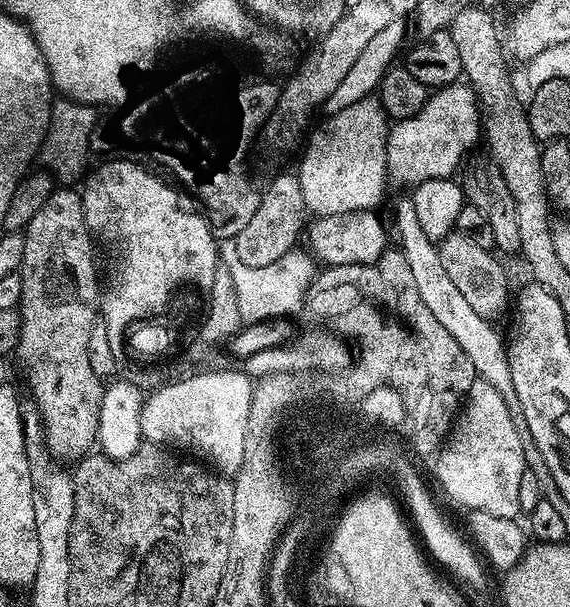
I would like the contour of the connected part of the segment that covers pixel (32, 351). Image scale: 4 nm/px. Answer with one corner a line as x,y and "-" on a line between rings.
59,186
50,194
48,201
44,201
44,206
34,214
32,221
28,221
24,232
26,240
20,268
24,281
20,304
22,324
16,352
17,358
22,358
26,383
38,406
36,414
42,420
46,449
59,461
77,461
95,446
104,390
103,376
97,375
92,365
88,365
88,333
92,333
94,324
100,319
100,271
99,268
98,271
94,268
95,244
84,221
81,194
70,187
73,186

